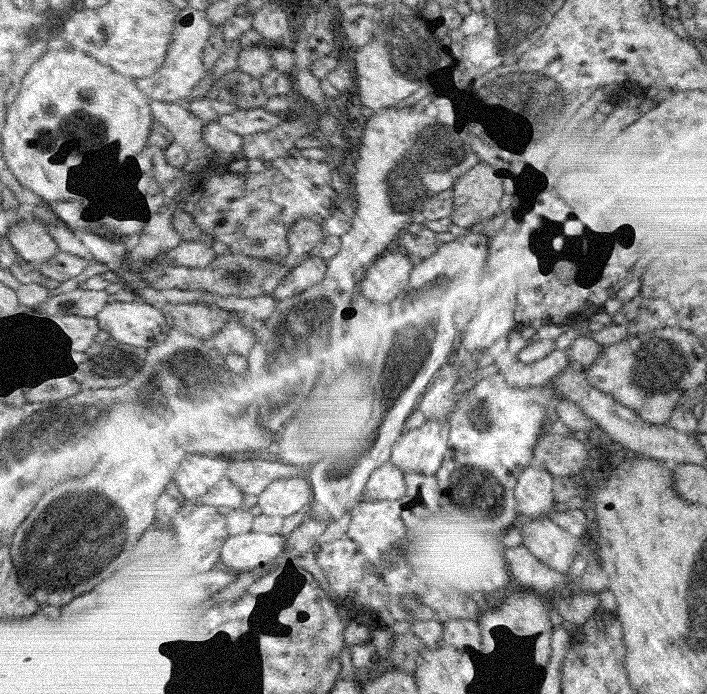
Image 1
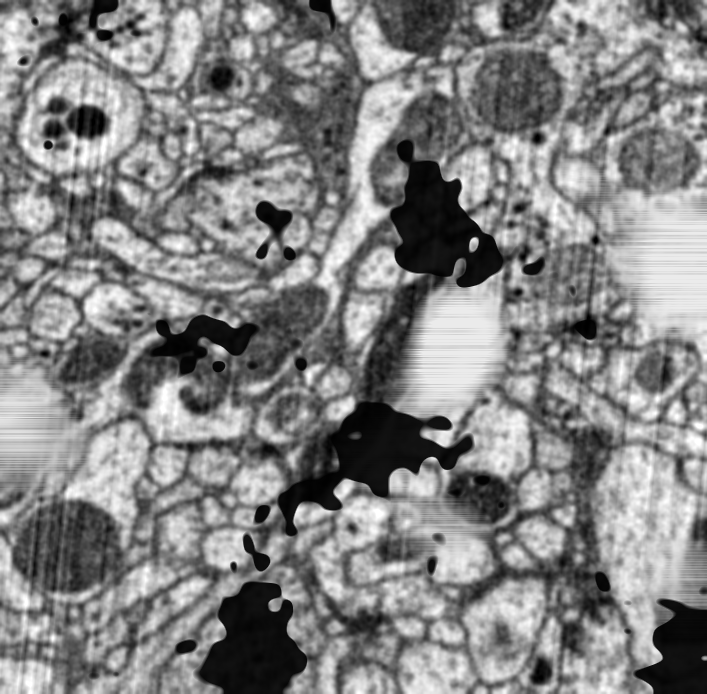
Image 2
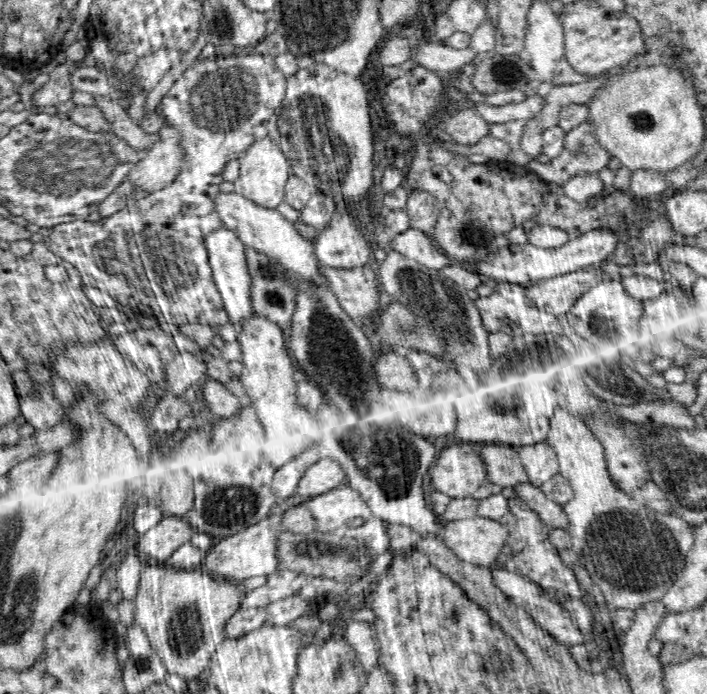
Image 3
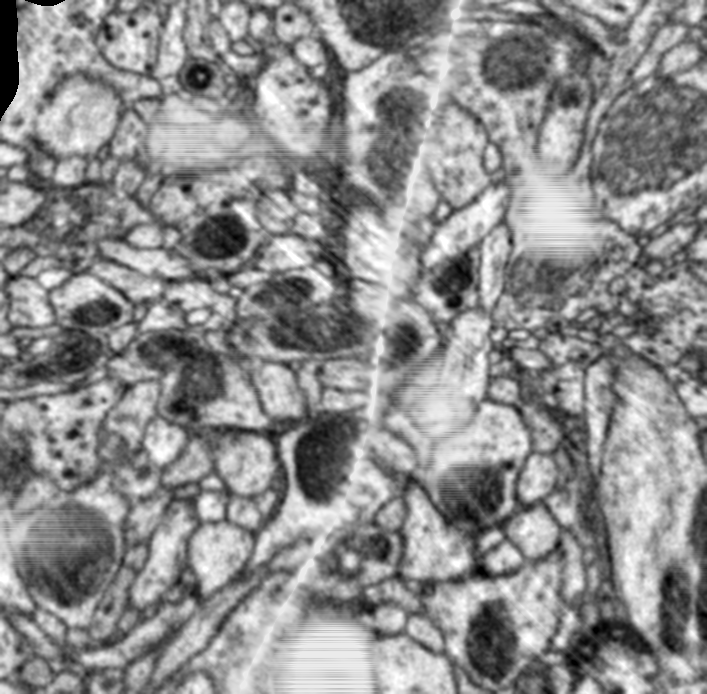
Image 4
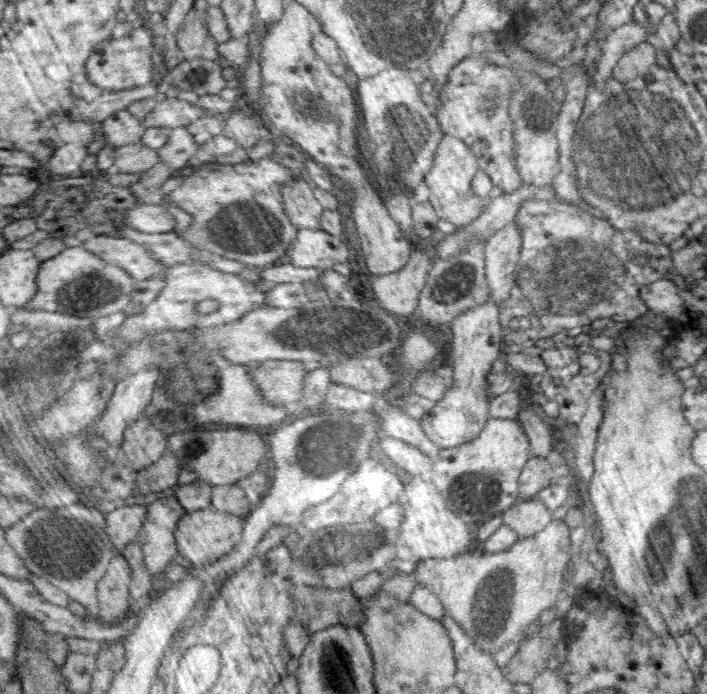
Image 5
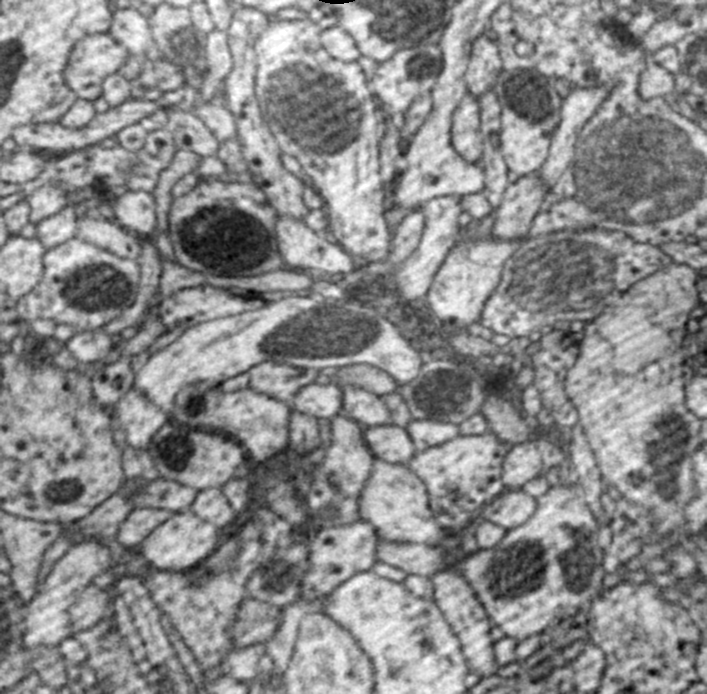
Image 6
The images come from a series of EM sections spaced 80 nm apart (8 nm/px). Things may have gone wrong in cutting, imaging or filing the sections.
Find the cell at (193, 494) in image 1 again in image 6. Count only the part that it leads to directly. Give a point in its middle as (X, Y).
(143, 421)

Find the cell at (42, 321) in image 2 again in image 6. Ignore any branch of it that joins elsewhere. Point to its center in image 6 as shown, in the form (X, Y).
(20, 264)

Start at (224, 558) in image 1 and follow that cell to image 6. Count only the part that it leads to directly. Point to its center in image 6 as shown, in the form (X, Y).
(180, 544)

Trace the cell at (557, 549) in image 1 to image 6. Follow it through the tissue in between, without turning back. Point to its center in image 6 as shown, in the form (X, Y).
(514, 508)

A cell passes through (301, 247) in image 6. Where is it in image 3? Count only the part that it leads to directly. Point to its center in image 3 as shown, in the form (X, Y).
(413, 245)

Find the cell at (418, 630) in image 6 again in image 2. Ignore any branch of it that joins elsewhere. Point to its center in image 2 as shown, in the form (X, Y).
(435, 681)

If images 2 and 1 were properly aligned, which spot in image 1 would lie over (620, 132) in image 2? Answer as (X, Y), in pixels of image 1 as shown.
(614, 133)

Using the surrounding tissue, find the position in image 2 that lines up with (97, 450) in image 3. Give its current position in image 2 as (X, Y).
(645, 451)

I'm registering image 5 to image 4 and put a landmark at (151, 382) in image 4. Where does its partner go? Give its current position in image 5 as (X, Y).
(136, 389)

